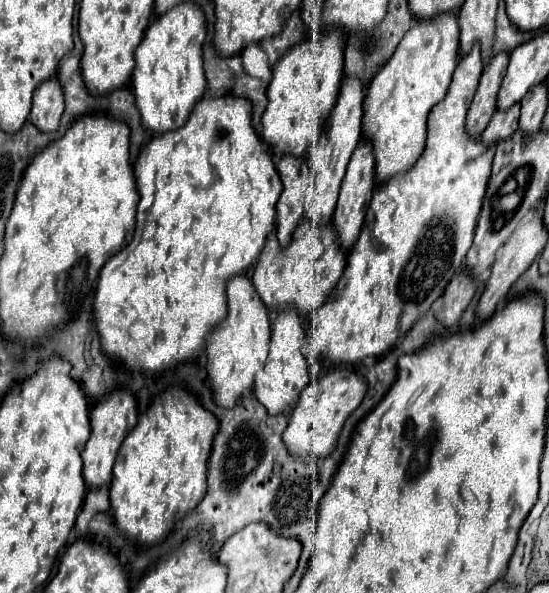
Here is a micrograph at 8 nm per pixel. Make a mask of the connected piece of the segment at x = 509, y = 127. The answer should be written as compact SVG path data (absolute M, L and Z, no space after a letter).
M512 105L510 109L496 109L488 127L482 133L482 141L486 145L492 145L496 141L510 139L512 133L518 129L518 117L520 117L520 105Z

